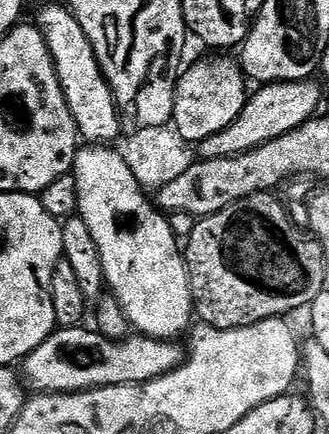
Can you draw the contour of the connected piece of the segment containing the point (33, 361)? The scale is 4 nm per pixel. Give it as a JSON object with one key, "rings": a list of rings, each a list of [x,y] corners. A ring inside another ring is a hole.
{"rings":[[[57,328],[24,358],[23,376],[29,386],[32,384],[36,388],[37,394],[84,393],[107,385],[141,385],[174,371],[186,360],[185,346],[176,345],[180,343],[175,340],[159,341],[153,337],[129,335],[122,341],[111,341],[95,328],[84,328]]]}

